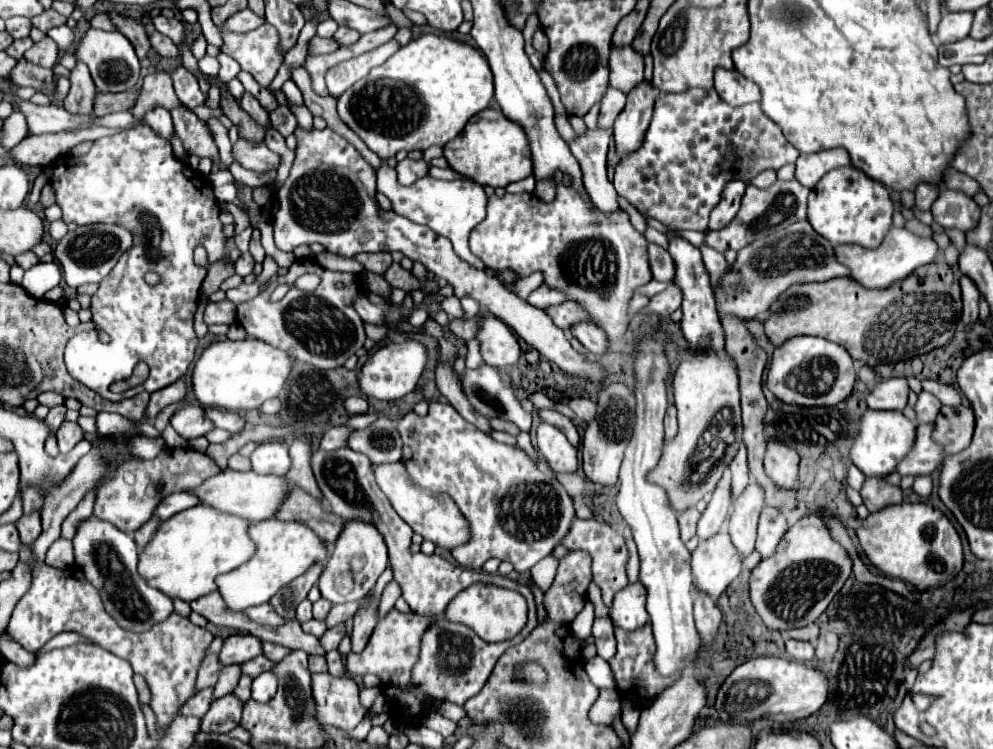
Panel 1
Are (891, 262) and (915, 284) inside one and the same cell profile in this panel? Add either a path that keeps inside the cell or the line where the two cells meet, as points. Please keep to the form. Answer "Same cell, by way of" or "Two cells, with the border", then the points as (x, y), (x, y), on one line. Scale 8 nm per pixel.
Two cells, with the border (849, 277), (861, 284), (861, 286), (865, 286), (865, 288), (883, 289), (888, 288), (895, 282), (904, 280), (917, 268), (932, 264), (937, 260)

